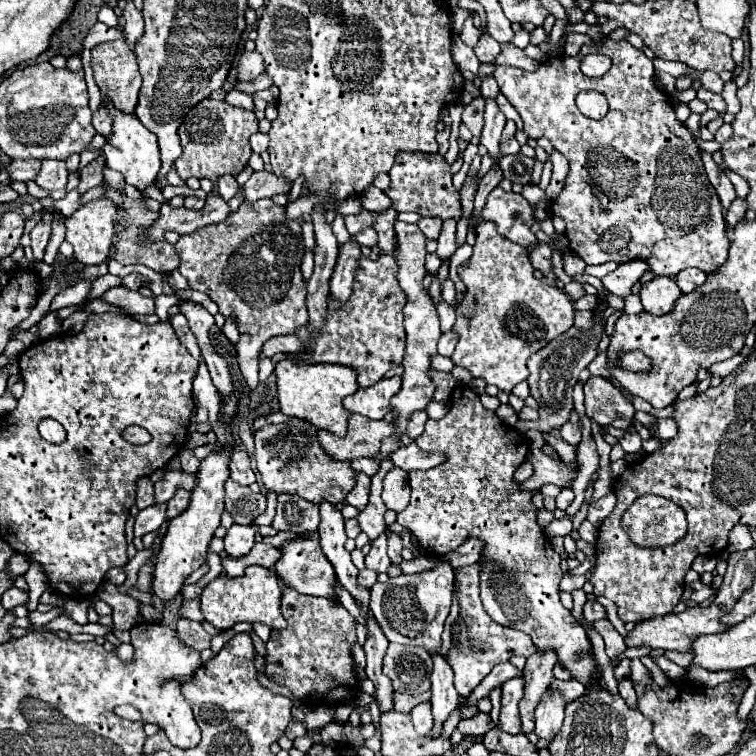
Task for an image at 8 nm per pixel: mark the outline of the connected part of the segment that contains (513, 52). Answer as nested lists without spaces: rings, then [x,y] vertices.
[[[513,43],[501,45],[501,55],[497,57],[497,65],[515,65],[515,57],[519,57],[519,49]]]

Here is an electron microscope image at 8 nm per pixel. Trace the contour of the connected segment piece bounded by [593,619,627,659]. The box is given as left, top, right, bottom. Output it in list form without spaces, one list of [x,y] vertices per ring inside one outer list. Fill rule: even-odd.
[[[602,619],[593,623],[593,629],[597,629],[605,643],[605,652],[611,659],[619,659],[621,653],[627,649],[623,643],[623,637],[617,632],[608,619]]]

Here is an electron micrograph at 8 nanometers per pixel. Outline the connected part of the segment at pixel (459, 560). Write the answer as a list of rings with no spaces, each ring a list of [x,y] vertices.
[[[467,539],[465,545],[461,545],[459,549],[455,549],[453,553],[443,555],[443,559],[447,559],[455,569],[459,569],[461,565],[471,565],[477,563],[477,559],[483,553],[483,541],[481,539]]]

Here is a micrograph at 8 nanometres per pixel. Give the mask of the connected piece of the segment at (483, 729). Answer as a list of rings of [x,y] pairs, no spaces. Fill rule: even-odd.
[[[477,713],[477,715],[473,715],[473,717],[469,717],[469,719],[461,719],[459,721],[459,725],[457,725],[457,729],[463,733],[463,735],[471,735],[471,737],[475,737],[475,735],[485,735],[489,729],[493,729],[493,719],[487,715],[487,713]]]

